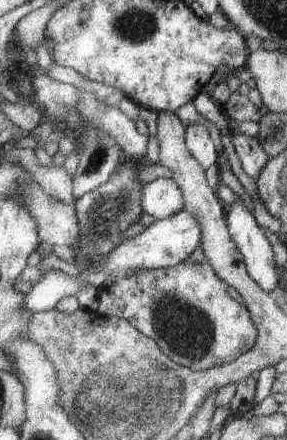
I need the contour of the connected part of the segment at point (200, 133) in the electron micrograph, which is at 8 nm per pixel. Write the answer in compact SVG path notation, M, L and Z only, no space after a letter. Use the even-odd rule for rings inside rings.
M202 120L187 124L186 145L189 152L205 170L209 169L211 165L217 166L220 162L219 148L213 141L206 123Z

